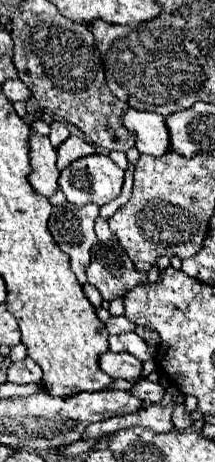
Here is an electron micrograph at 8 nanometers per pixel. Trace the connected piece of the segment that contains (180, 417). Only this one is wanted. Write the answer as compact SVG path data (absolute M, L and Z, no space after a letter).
M178 404L178 406L174 408L174 412L172 412L172 422L174 422L174 426L176 426L178 430L192 426L192 418L184 412L184 404Z

